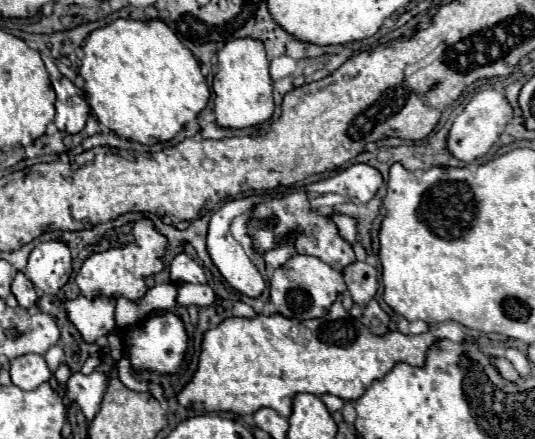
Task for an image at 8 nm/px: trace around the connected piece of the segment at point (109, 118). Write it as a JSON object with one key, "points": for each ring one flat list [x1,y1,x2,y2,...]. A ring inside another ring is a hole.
{"points":[[124,18,114,20,114,22,110,22,108,26,94,30,94,32,86,38,82,50,84,50,84,58,82,58,82,66,80,66,80,76,86,80,86,84,84,84,84,94,86,94,86,100,88,100,90,108,92,108,92,112,94,112,94,116,96,116,104,126,108,126,110,130,114,130,118,136,124,136,124,138,128,138,128,140,140,142,140,144,148,144,148,146,158,144,158,142,168,142,168,140,172,140,172,138,186,126,186,122,194,120,194,118,200,114,200,110,206,108,206,104,208,104,208,100,210,100,210,88,208,88,208,84,206,84,206,78,204,78,202,72,200,72,200,62,198,62,198,60,194,58,194,54,176,38,176,34,170,30,170,26,164,24,162,20,146,20,146,22,144,22,144,20,124,20]]}

